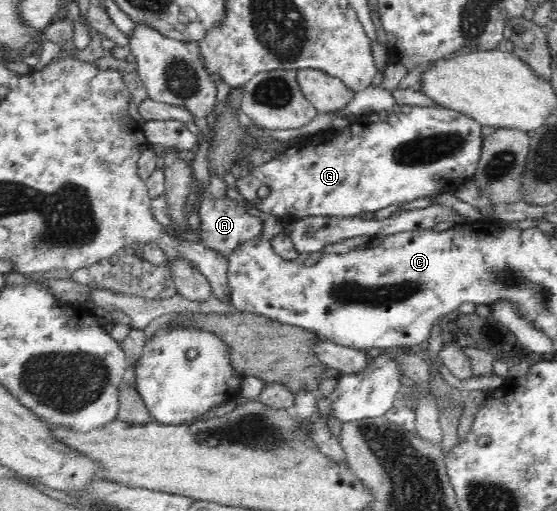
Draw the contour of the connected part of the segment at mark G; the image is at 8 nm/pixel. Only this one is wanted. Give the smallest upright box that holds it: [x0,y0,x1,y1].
[236,103,484,225]

